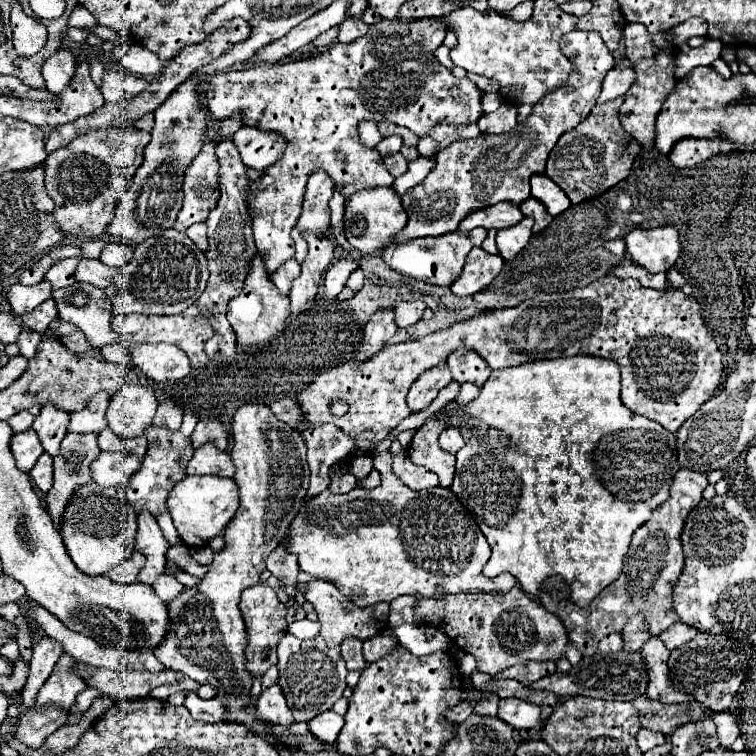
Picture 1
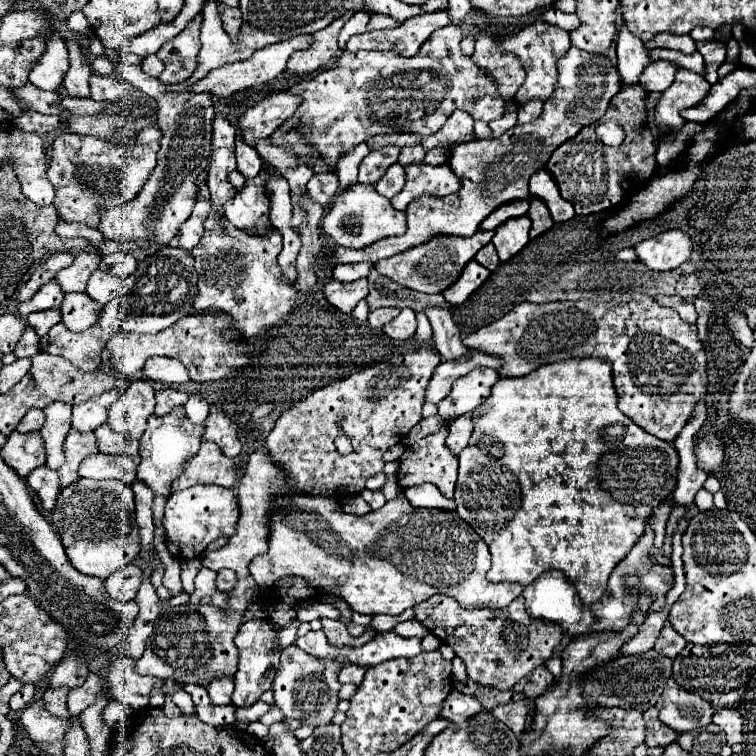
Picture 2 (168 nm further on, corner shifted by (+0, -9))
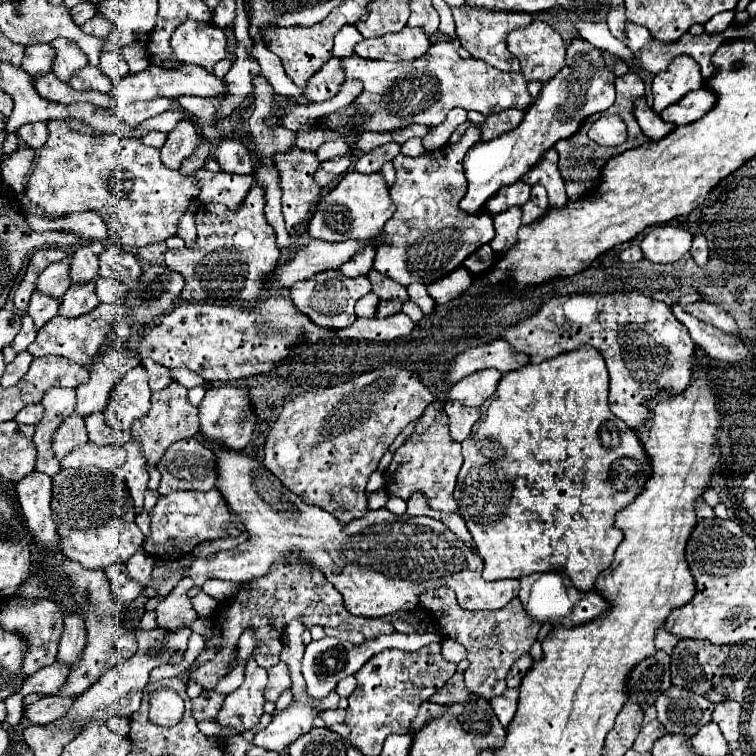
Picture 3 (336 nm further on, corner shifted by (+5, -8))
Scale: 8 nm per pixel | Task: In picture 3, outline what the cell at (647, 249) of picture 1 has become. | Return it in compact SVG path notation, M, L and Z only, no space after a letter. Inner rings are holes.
M672 225L656 227L640 241L644 259L652 263L674 263L684 253L688 253L690 245L692 245L692 235L686 229Z

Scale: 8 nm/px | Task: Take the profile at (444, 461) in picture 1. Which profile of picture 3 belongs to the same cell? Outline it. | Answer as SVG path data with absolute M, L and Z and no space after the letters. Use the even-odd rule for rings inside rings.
M434 401L417 421L410 439L406 439L406 443L394 453L390 467L384 471L386 491L390 495L398 495L406 501L406 497L410 497L412 491L422 491L426 493L430 507L446 513L458 511L452 491L456 485L456 475L462 465L462 455L460 443L452 441L450 437L447 419L442 401Z

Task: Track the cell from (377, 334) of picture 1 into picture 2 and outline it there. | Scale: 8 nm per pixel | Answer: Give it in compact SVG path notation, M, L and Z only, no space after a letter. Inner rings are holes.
M377 308L369 314L369 326L381 330L387 322L391 322L401 310L399 308Z

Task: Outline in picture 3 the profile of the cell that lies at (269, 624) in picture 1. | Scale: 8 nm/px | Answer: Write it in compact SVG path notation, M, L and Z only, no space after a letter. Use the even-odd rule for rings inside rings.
M250 655L244 667L244 683L234 693L226 695L216 721L220 725L234 727L238 733L252 729L262 715L262 705L266 701L264 699L266 681L268 671L256 663L254 655Z

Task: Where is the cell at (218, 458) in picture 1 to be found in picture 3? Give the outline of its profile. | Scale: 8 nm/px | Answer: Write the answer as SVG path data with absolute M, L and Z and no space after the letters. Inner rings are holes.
M194 437L170 445L158 463L158 471L162 475L158 487L160 495L184 489L210 491L218 483L216 455Z

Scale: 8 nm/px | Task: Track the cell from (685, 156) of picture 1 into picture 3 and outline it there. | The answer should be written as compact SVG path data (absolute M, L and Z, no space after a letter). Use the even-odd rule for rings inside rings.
M642 99L642 105L638 105L638 125L642 127L644 135L650 137L650 141L660 141L668 133L672 133L672 129L676 129L674 123L666 123L662 121L662 117L654 115L652 109L646 105L646 99Z

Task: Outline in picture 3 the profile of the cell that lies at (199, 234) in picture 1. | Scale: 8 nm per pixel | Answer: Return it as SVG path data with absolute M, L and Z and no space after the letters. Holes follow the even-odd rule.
M252 185L238 211L214 203L200 205L196 211L196 227L198 237L192 249L168 249L164 253L164 263L186 277L186 289L182 291L184 301L230 299L258 303L270 293L268 275L278 265L280 249L276 245L276 233L264 217L260 185Z

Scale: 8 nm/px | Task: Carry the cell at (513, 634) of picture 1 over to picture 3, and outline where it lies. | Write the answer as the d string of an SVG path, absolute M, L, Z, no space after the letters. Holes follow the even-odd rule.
M434 589L420 595L420 607L428 613L432 627L438 627L444 637L450 637L466 647L466 659L470 661L468 669L464 671L466 687L484 699L492 699L494 695L504 693L504 679L512 669L512 663L530 651L542 627L540 623L530 621L532 617L526 617L518 597L496 611L466 611L456 603L454 591Z

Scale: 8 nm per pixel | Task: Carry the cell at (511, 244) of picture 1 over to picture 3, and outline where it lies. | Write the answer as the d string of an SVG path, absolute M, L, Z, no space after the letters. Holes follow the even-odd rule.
M512 207L504 213L494 215L494 229L496 229L496 237L490 241L490 247L494 249L494 253L500 253L512 245L516 245L518 241L518 229L520 229L520 219L522 219L522 209L520 207Z

